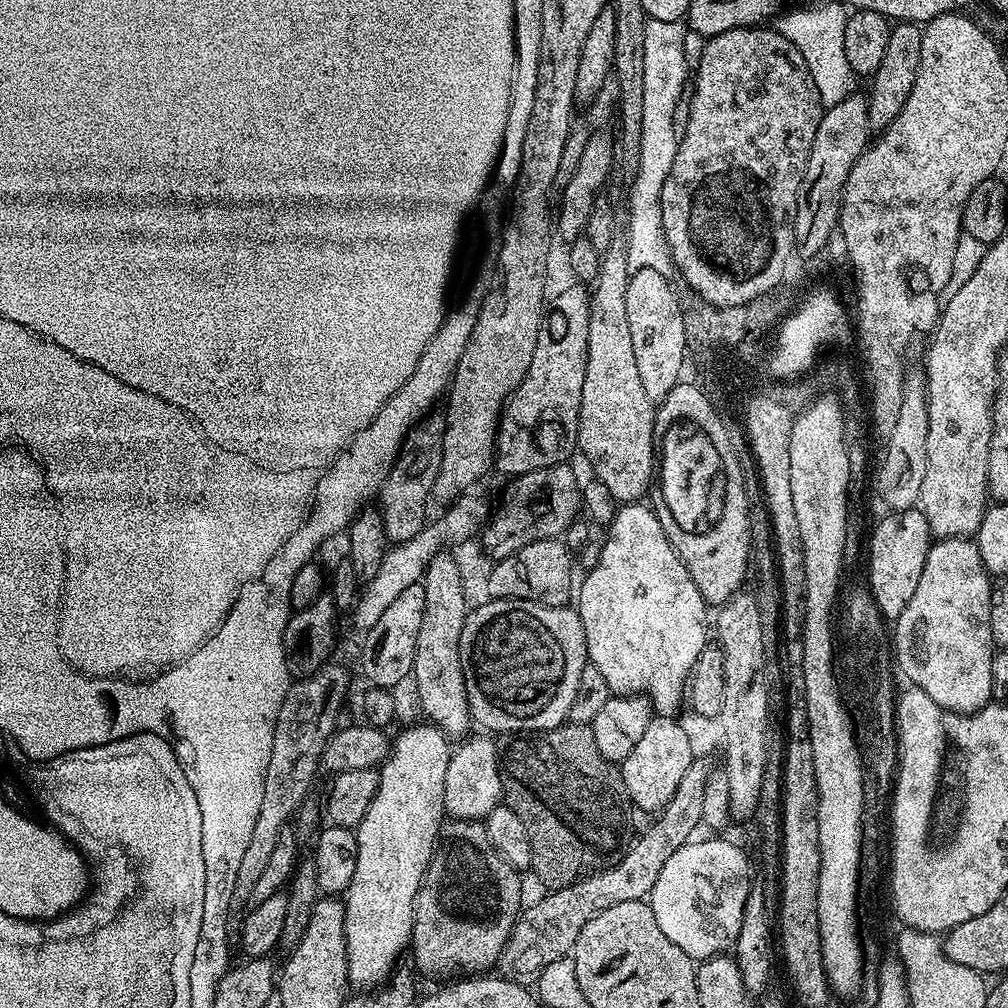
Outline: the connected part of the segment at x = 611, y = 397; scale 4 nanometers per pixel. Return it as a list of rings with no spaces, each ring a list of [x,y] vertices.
[[[613,239],[610,247],[602,253],[600,273],[596,275],[590,292],[590,326],[588,327],[588,361],[582,382],[582,402],[576,431],[578,452],[592,463],[595,479],[606,482],[610,494],[618,502],[640,502],[645,499],[648,487],[654,484],[654,448],[652,435],[656,432],[656,416],[652,413],[654,401],[643,390],[642,378],[638,374],[637,360],[630,338],[630,325],[626,314],[628,288],[628,250],[625,241]]]

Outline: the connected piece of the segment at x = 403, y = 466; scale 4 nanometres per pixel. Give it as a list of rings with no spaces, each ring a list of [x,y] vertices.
[[[440,410],[427,414],[408,432],[403,442],[399,457],[396,459],[390,474],[384,480],[378,493],[379,509],[385,524],[386,537],[393,543],[408,541],[415,534],[421,532],[428,520],[428,500],[431,501],[434,482],[437,480],[438,470],[441,469],[442,446],[444,445],[445,422],[447,415]]]

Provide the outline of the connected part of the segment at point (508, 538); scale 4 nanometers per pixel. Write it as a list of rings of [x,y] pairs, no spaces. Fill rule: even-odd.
[[[561,462],[542,466],[507,481],[500,505],[497,508],[495,505],[478,536],[489,561],[506,558],[530,542],[554,540],[565,535],[563,532],[576,520],[576,511],[579,513],[582,508],[582,488],[578,480],[576,484],[576,472],[570,465]]]

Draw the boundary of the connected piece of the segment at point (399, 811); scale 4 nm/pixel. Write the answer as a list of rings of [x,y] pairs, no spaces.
[[[423,722],[424,724],[416,724],[413,728],[408,728],[404,733],[401,734],[400,737],[393,739],[390,744],[390,751],[388,753],[388,757],[384,759],[383,764],[380,765],[378,771],[380,773],[380,781],[378,782],[378,790],[374,794],[374,798],[370,802],[370,810],[366,810],[366,818],[362,818],[362,822],[360,823],[359,828],[355,829],[356,833],[356,841],[358,842],[358,866],[354,866],[354,878],[350,882],[350,886],[346,889],[346,895],[343,897],[344,902],[344,922],[346,924],[346,958],[348,959],[348,982],[349,985],[356,986],[358,984],[359,989],[362,990],[370,990],[375,986],[381,985],[384,981],[387,981],[389,977],[391,977],[394,969],[397,967],[398,961],[396,959],[399,958],[400,955],[405,955],[406,949],[409,947],[411,938],[412,938],[412,919],[414,919],[414,902],[416,901],[416,895],[418,894],[418,890],[420,889],[420,883],[422,882],[422,878],[426,874],[426,870],[430,866],[430,858],[434,854],[434,850],[436,849],[436,845],[440,839],[440,829],[446,820],[446,813],[444,810],[444,791],[446,790],[446,766],[448,765],[448,757],[450,755],[450,740],[449,737],[445,736],[443,730],[436,727],[435,724],[431,722]]]

